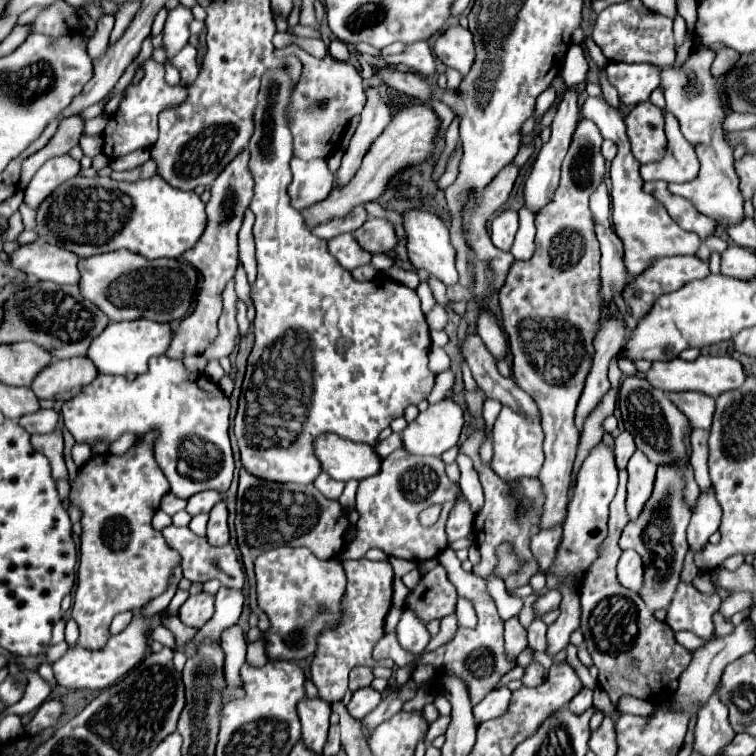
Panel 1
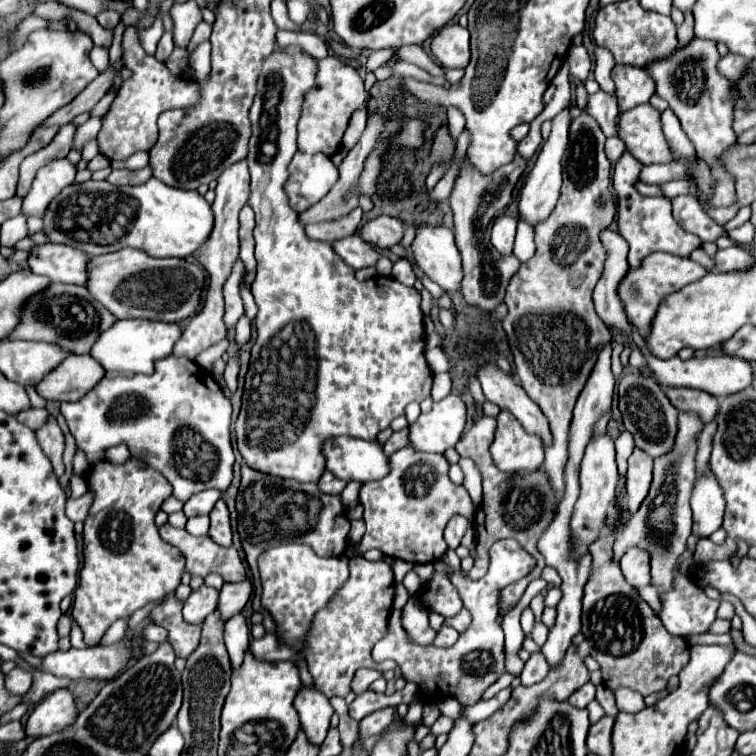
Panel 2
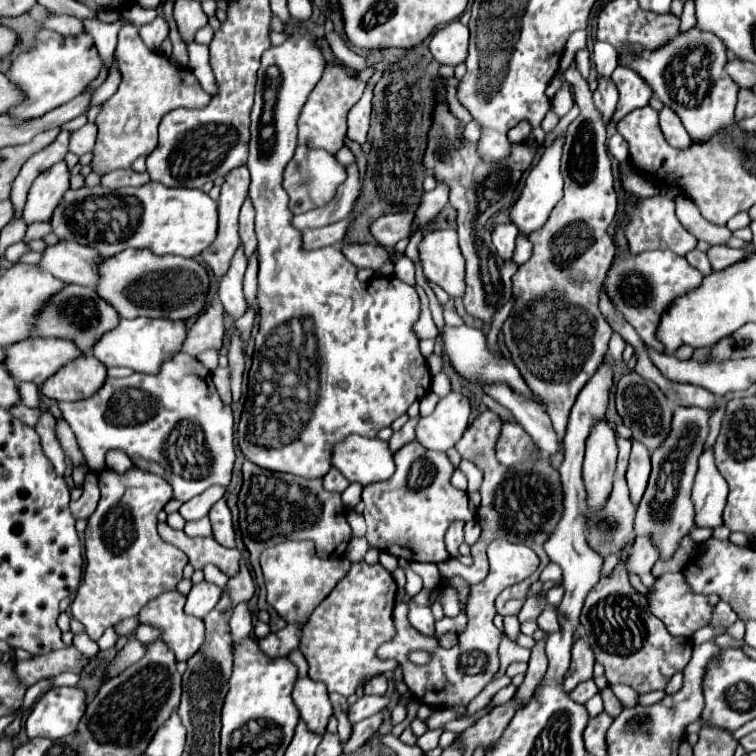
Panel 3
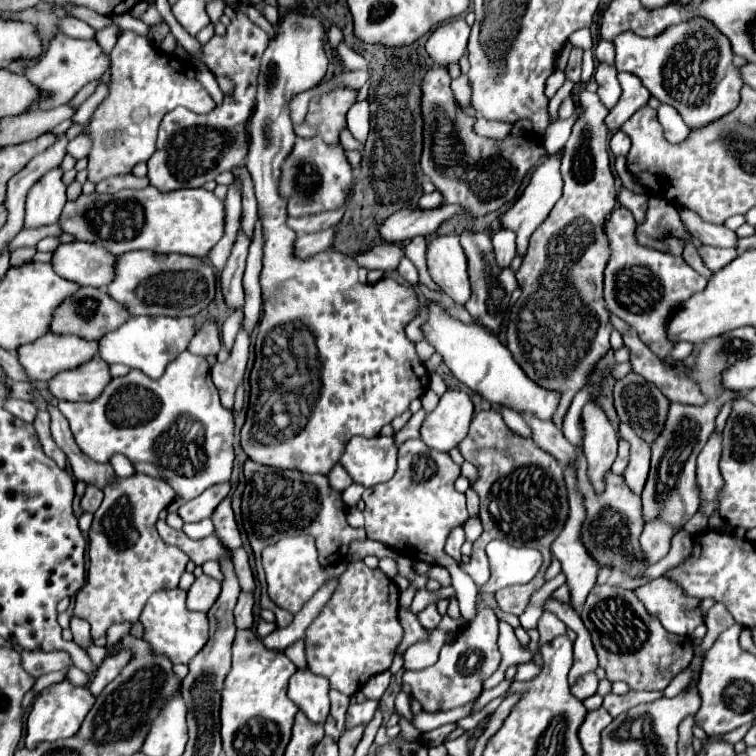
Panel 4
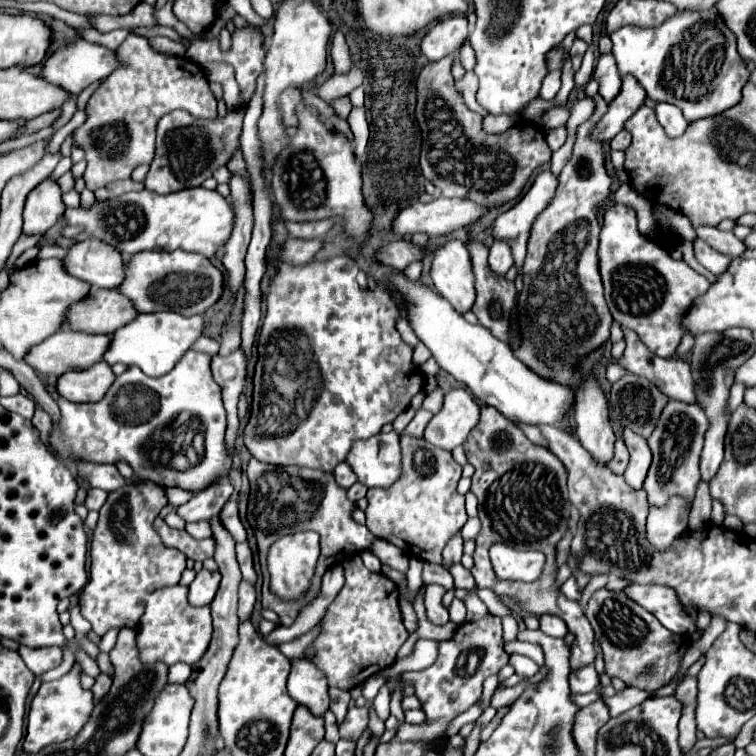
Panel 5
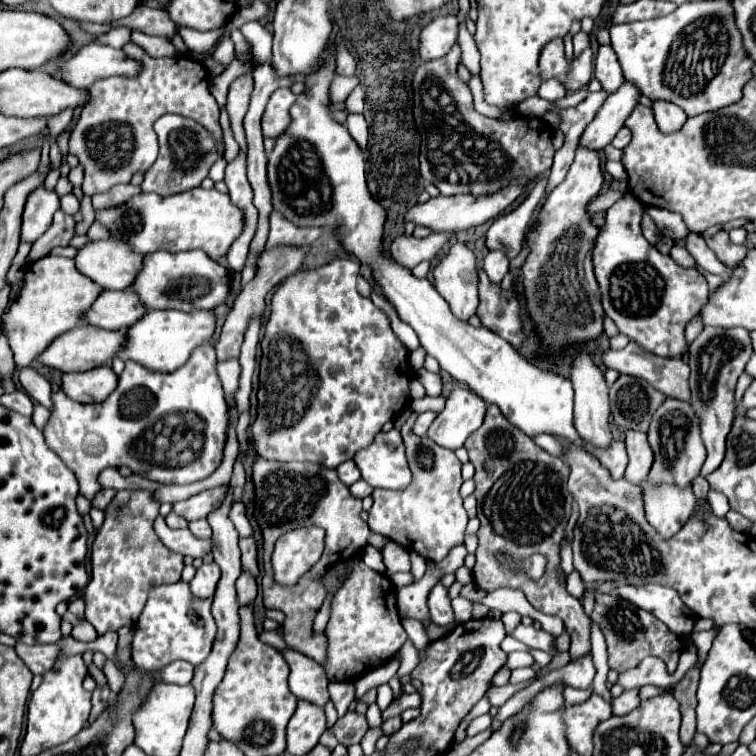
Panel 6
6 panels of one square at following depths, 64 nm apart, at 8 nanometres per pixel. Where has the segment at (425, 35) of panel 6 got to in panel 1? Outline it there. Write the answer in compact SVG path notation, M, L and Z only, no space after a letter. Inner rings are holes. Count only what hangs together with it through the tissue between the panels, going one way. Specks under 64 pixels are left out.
M450 26L434 44L436 58L462 74L462 78L470 72L472 60L476 58L476 48L472 40L472 32L462 26Z

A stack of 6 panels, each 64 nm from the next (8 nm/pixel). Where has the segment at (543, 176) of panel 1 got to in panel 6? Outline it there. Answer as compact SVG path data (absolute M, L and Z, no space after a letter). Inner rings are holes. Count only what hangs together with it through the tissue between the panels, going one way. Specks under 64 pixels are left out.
M540 178L536 182L536 186L532 188L532 192L524 198L524 202L508 212L506 216L498 216L494 220L494 224L490 226L488 234L486 234L486 246L492 248L502 248L508 258L516 258L522 252L522 244L526 238L526 228L536 212L536 208L540 206L542 198L546 196L546 178Z

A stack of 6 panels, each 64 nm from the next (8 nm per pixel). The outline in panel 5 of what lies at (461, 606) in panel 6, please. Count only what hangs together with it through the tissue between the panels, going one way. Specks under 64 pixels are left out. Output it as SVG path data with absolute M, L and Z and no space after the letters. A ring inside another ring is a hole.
M454 598L452 600L452 606L450 606L450 620L452 622L456 622L456 624L462 624L464 622L464 618L466 618L466 608L464 608L464 602L462 600L458 600L458 598Z

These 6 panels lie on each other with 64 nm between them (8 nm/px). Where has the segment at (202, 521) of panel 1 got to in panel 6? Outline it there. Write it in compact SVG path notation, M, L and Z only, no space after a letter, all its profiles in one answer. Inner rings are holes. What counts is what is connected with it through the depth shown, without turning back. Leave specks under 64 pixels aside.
M194 520L194 522L188 524L188 528L190 528L190 532L196 538L210 538L212 536L212 530L210 530L210 526L208 526L206 520Z

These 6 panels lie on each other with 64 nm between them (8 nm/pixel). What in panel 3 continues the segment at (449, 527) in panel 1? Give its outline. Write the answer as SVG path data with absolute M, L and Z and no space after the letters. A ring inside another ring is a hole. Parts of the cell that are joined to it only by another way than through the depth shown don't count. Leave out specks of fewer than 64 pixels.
M454 520L446 532L446 550L452 556L458 556L458 546L464 542L464 522Z

